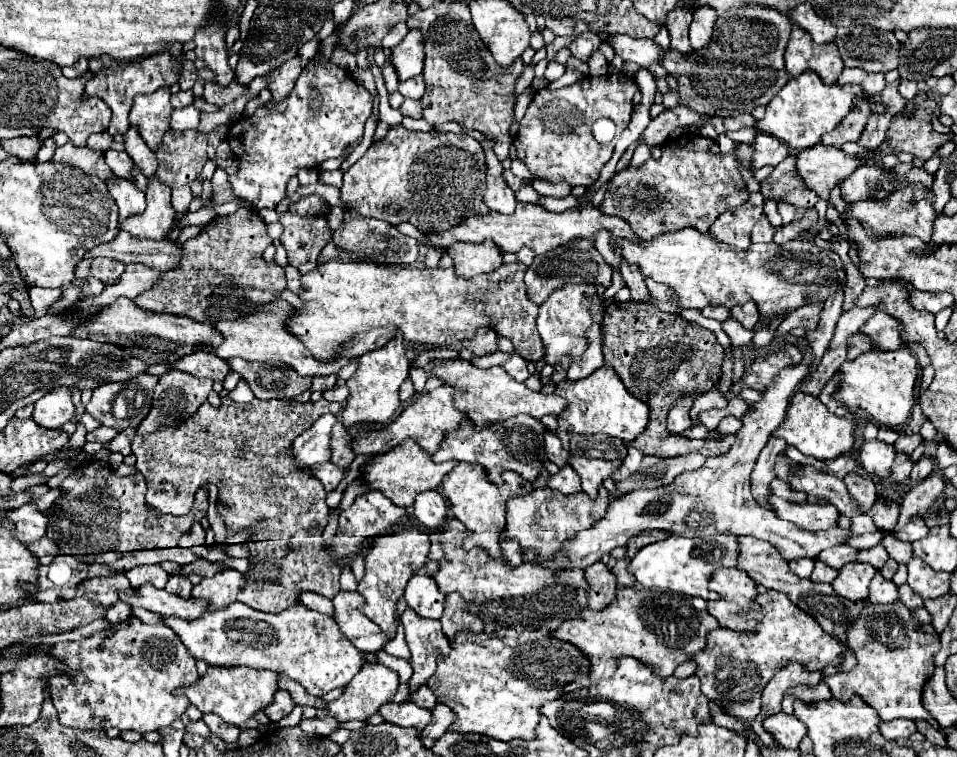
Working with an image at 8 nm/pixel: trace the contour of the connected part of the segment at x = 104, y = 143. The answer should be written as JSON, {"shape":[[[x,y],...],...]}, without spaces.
{"shape":[[[107,131],[91,134],[88,137],[86,146],[93,149],[99,150],[101,152],[106,152],[110,149],[110,146],[113,142],[113,137],[108,134]]]}

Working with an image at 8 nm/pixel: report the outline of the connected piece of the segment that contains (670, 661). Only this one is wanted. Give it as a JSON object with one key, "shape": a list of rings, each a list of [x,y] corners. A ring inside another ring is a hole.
{"shape":[[[636,582],[630,588],[618,588],[618,598],[608,608],[600,612],[586,608],[580,618],[566,620],[554,636],[574,642],[588,654],[592,660],[592,680],[608,680],[622,656],[638,658],[654,666],[654,670],[662,670],[662,674],[674,674],[682,662],[706,648],[706,636],[720,626],[706,606],[704,598],[650,590]]]}

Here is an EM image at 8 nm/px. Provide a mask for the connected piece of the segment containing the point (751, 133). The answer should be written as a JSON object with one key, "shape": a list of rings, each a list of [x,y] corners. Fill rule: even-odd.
{"shape":[[[756,127],[744,128],[736,132],[727,131],[725,133],[726,136],[728,136],[730,139],[732,139],[737,143],[747,143],[747,144],[751,144],[753,139],[759,134],[760,133]]]}

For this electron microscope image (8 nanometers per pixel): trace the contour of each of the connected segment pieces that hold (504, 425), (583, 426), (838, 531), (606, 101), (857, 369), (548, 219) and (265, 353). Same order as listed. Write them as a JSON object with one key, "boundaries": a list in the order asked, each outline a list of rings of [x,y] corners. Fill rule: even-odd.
{"boundaries":[[[[522,414],[510,418],[510,422],[500,422],[498,426],[484,426],[484,428],[476,428],[476,424],[464,422],[458,434],[450,434],[448,442],[442,442],[442,450],[434,454],[434,460],[472,462],[472,464],[482,464],[488,470],[502,466],[506,470],[518,472],[528,482],[534,482],[548,462],[544,448],[544,434],[546,434],[546,426],[540,420]]],[[[602,366],[594,374],[590,374],[584,380],[568,382],[566,380],[566,400],[570,402],[570,408],[566,408],[558,416],[558,438],[562,440],[562,446],[568,448],[570,434],[598,434],[604,432],[608,436],[620,438],[624,442],[632,442],[638,434],[642,434],[650,422],[650,408],[636,396],[632,396],[614,368]]],[[[808,350],[806,358],[802,360],[802,366],[794,366],[794,370],[782,370],[782,374],[778,374],[778,382],[774,382],[770,390],[764,390],[764,400],[752,404],[750,412],[742,418],[744,426],[736,432],[736,442],[726,454],[706,458],[704,466],[676,476],[670,486],[658,486],[654,490],[640,488],[632,490],[630,494],[622,494],[620,498],[614,498],[608,506],[606,518],[602,518],[590,530],[582,530],[582,534],[578,534],[574,542],[566,542],[566,550],[562,550],[562,558],[558,558],[558,562],[538,562],[538,564],[554,570],[556,568],[584,570],[586,566],[598,562],[604,552],[610,552],[616,546],[626,546],[626,542],[632,536],[646,530],[664,530],[688,538],[708,538],[712,534],[746,534],[772,542],[786,560],[804,556],[814,558],[824,548],[842,544],[846,538],[850,538],[846,530],[838,526],[834,530],[822,530],[822,532],[810,532],[798,528],[792,522],[778,518],[772,510],[760,506],[750,494],[750,474],[756,464],[756,458],[764,448],[764,444],[768,442],[768,436],[784,420],[788,398],[792,396],[794,386],[806,376],[810,362],[812,354]]],[[[604,74],[604,76],[586,76],[576,84],[564,86],[560,90],[538,90],[520,122],[518,136],[514,146],[518,158],[528,166],[534,178],[546,182],[568,182],[570,186],[592,186],[598,180],[600,170],[606,160],[598,160],[604,152],[602,145],[615,145],[618,131],[608,142],[598,144],[592,136],[592,124],[598,118],[610,118],[618,130],[624,130],[630,122],[633,112],[634,94],[640,92],[636,80],[630,74]]],[[[902,348],[902,350],[894,350],[894,352],[884,352],[884,350],[876,350],[874,354],[862,354],[862,358],[856,358],[854,362],[844,362],[840,366],[840,372],[842,372],[842,390],[838,390],[836,398],[852,408],[856,406],[858,410],[866,412],[872,422],[880,428],[894,428],[894,430],[900,430],[902,426],[906,426],[906,422],[910,420],[910,412],[914,408],[914,386],[916,386],[916,370],[918,370],[918,364],[916,364],[916,358],[912,356],[912,352],[908,348]]],[[[518,202],[514,214],[490,212],[486,216],[466,218],[466,222],[462,222],[462,226],[456,226],[454,230],[446,230],[446,234],[430,234],[430,240],[432,240],[432,244],[446,246],[446,248],[452,246],[454,242],[470,242],[470,244],[476,242],[478,244],[482,240],[492,240],[502,252],[518,252],[520,248],[528,246],[536,254],[546,254],[550,250],[556,250],[558,246],[568,244],[574,238],[594,240],[594,236],[600,230],[608,230],[612,234],[612,238],[628,238],[632,242],[642,242],[640,236],[634,234],[634,230],[630,228],[628,222],[624,222],[618,216],[608,216],[594,206],[584,206],[580,210],[572,208],[566,212],[550,212],[550,210],[542,208],[540,204],[524,204],[524,202]]],[[[278,300],[270,306],[262,306],[262,310],[248,314],[238,320],[220,320],[214,326],[224,334],[222,346],[214,350],[220,358],[228,360],[234,356],[240,356],[244,360],[256,360],[256,362],[280,362],[298,372],[298,376],[328,376],[338,374],[340,368],[350,364],[358,358],[346,358],[346,360],[334,360],[334,362],[322,362],[310,356],[310,350],[302,344],[300,338],[294,338],[294,334],[288,330],[288,320],[294,314],[294,306],[290,306],[286,300]]]]}

